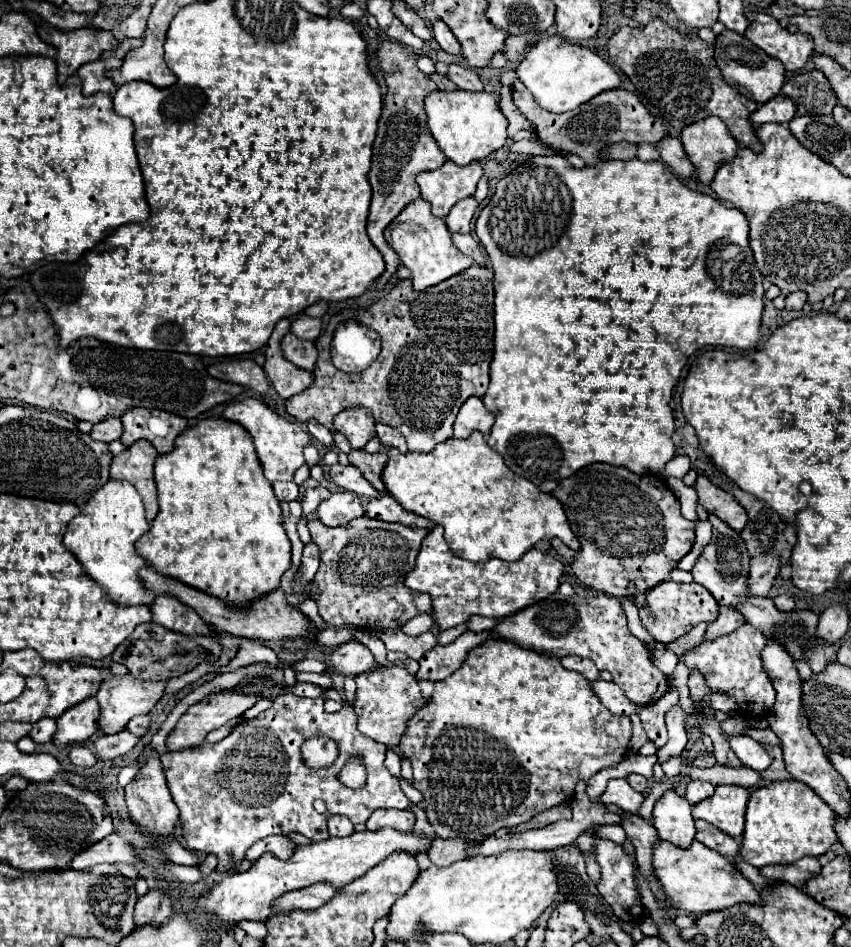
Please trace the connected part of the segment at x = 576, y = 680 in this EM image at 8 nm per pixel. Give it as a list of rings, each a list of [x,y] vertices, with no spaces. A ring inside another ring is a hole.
[[[490,639],[490,641],[482,643],[480,647],[470,649],[464,663],[460,665],[460,669],[456,669],[448,679],[434,683],[434,693],[432,693],[430,703],[420,707],[414,713],[414,717],[408,721],[406,733],[400,741],[400,749],[402,749],[404,757],[408,757],[408,761],[412,763],[412,769],[414,769],[412,787],[422,793],[422,799],[426,803],[424,811],[426,811],[428,821],[434,827],[436,835],[442,837],[442,839],[460,837],[460,839],[466,839],[466,841],[478,841],[478,839],[494,835],[494,831],[498,831],[500,827],[514,827],[514,825],[526,823],[534,815],[538,815],[540,811],[546,811],[554,805],[570,801],[570,797],[574,793],[574,785],[580,779],[588,781],[600,769],[616,765],[626,755],[626,745],[630,741],[630,735],[632,735],[630,717],[612,715],[602,705],[602,701],[594,695],[594,691],[590,687],[590,681],[584,675],[564,669],[560,665],[560,659],[556,659],[556,657],[544,657],[544,655],[540,655],[532,649],[524,649],[524,647],[520,647],[512,641]]]

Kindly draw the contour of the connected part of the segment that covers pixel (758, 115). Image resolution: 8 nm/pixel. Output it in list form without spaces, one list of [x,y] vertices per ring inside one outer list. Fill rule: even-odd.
[[[776,95],[768,103],[762,103],[752,115],[750,121],[754,125],[764,125],[764,123],[788,123],[794,119],[796,107],[788,97]]]

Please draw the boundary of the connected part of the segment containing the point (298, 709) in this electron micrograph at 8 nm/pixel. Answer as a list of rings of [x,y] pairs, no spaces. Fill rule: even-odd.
[[[280,693],[274,699],[274,705],[264,711],[262,715],[238,723],[228,737],[218,743],[204,743],[192,751],[166,751],[162,755],[162,765],[166,771],[166,781],[172,793],[174,803],[180,809],[180,825],[182,835],[186,839],[186,847],[200,853],[216,853],[220,865],[216,871],[226,871],[230,859],[244,859],[246,851],[258,839],[268,835],[286,835],[286,833],[302,833],[310,841],[322,841],[328,837],[326,829],[326,815],[314,809],[314,801],[322,799],[328,807],[328,813],[344,813],[350,817],[352,823],[366,823],[368,817],[378,807],[392,807],[392,809],[408,809],[410,799],[398,785],[398,779],[384,767],[384,753],[386,745],[380,745],[372,739],[364,739],[356,729],[356,713],[352,705],[344,705],[336,713],[324,711],[324,699],[306,699],[290,693]],[[326,735],[338,745],[338,759],[322,769],[310,769],[300,753],[300,747],[310,737]],[[350,755],[360,755],[368,769],[368,781],[362,789],[348,789],[340,785],[338,771],[342,769],[344,761]]]

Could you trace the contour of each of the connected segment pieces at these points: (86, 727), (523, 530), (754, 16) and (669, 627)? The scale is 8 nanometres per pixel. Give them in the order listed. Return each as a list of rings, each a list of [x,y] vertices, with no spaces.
[[[96,697],[80,701],[78,705],[64,711],[64,715],[60,715],[54,743],[58,743],[58,747],[66,747],[90,739],[100,729],[98,719],[100,719],[100,705]]]
[[[472,433],[466,439],[450,437],[434,447],[430,453],[400,453],[396,447],[388,449],[388,463],[382,469],[382,481],[386,491],[406,509],[416,515],[422,515],[446,531],[446,543],[460,559],[468,561],[486,561],[492,557],[500,557],[504,561],[518,561],[528,549],[534,547],[540,539],[562,539],[568,547],[580,549],[576,535],[572,533],[564,509],[558,499],[552,495],[542,493],[532,481],[518,479],[516,475],[504,465],[500,455],[492,451],[482,433]]]
[[[748,13],[748,21],[746,37],[768,55],[782,61],[786,71],[800,71],[806,65],[812,53],[810,35],[790,33],[768,13]]]
[[[662,581],[660,585],[646,591],[646,601],[640,607],[640,621],[646,631],[660,643],[672,643],[684,633],[688,633],[694,625],[706,621],[714,621],[718,617],[718,603],[712,599],[708,589],[690,591],[686,585],[678,585],[674,581]]]

